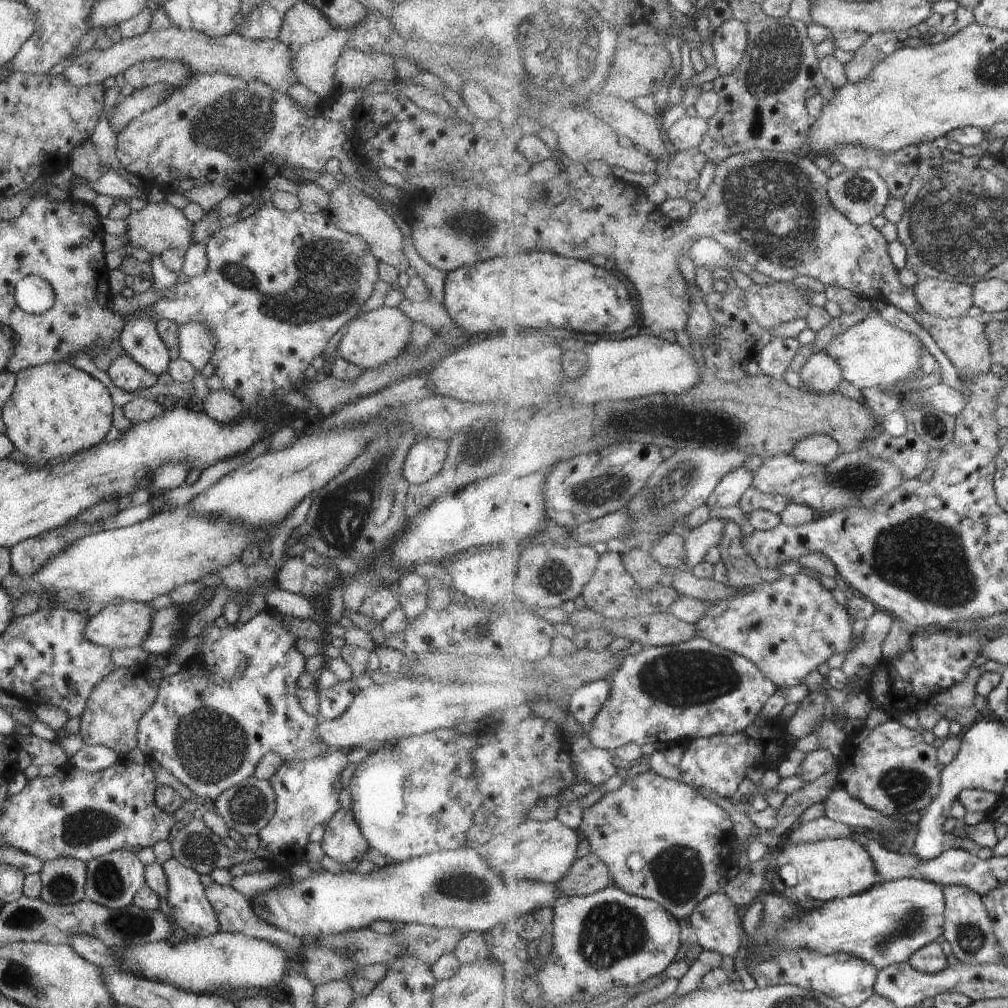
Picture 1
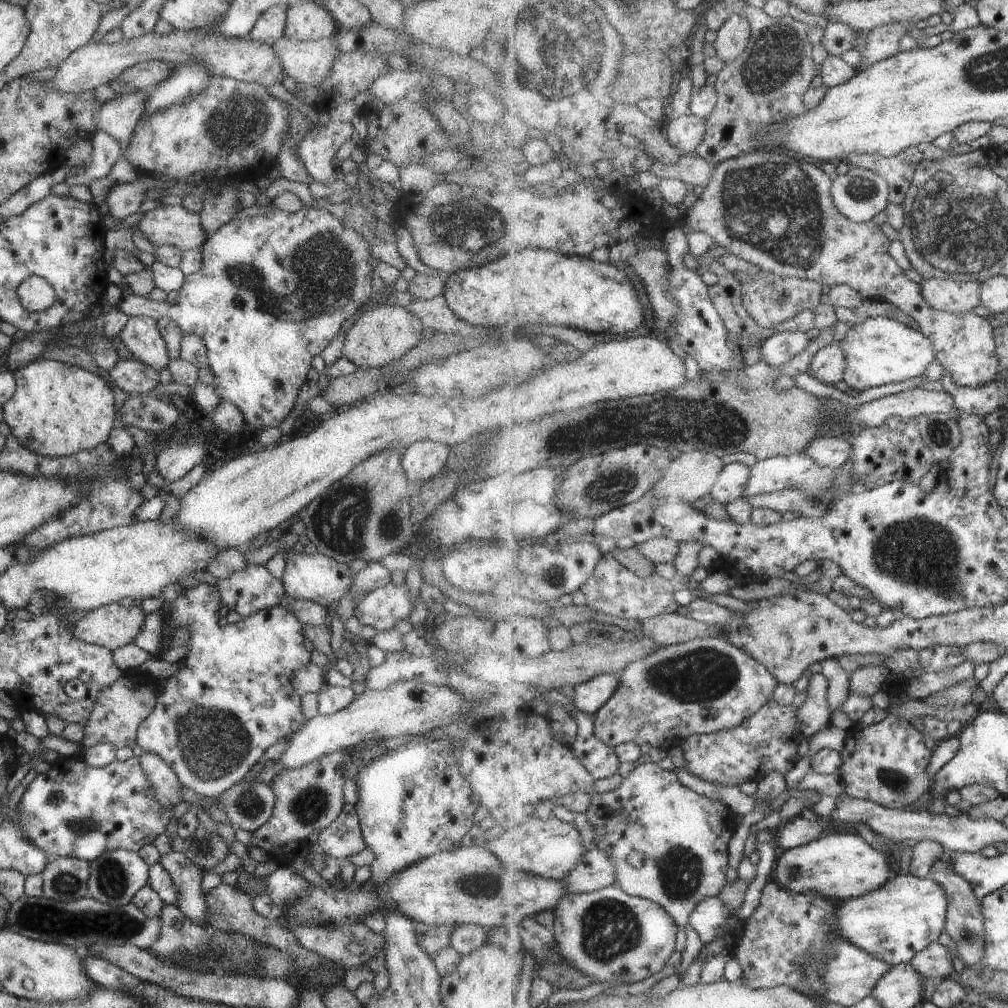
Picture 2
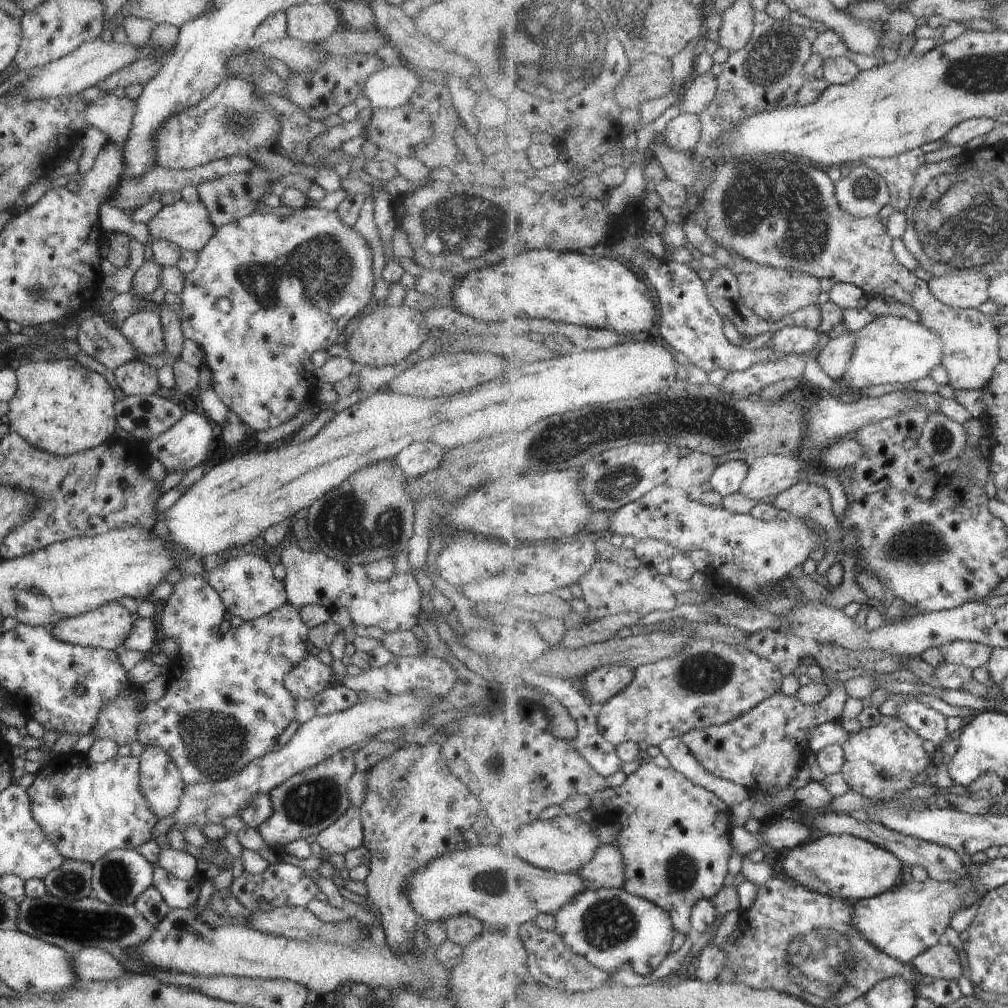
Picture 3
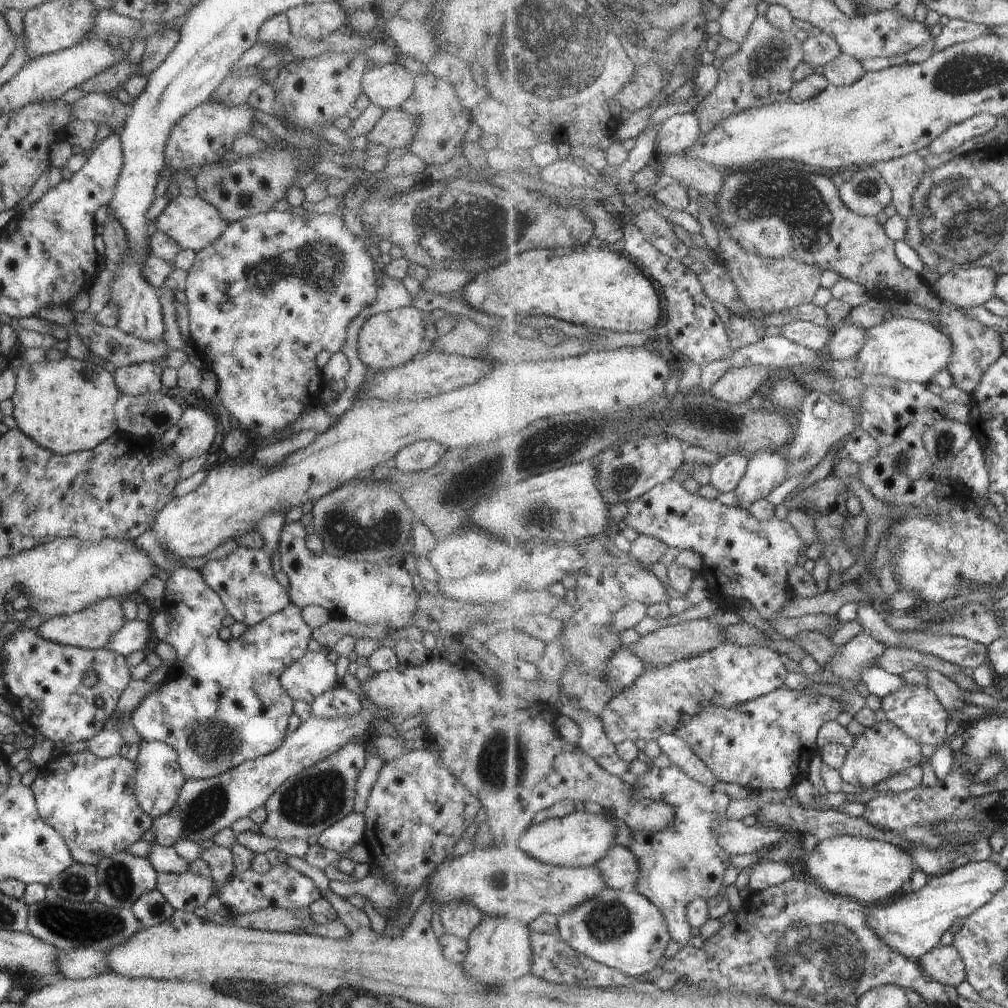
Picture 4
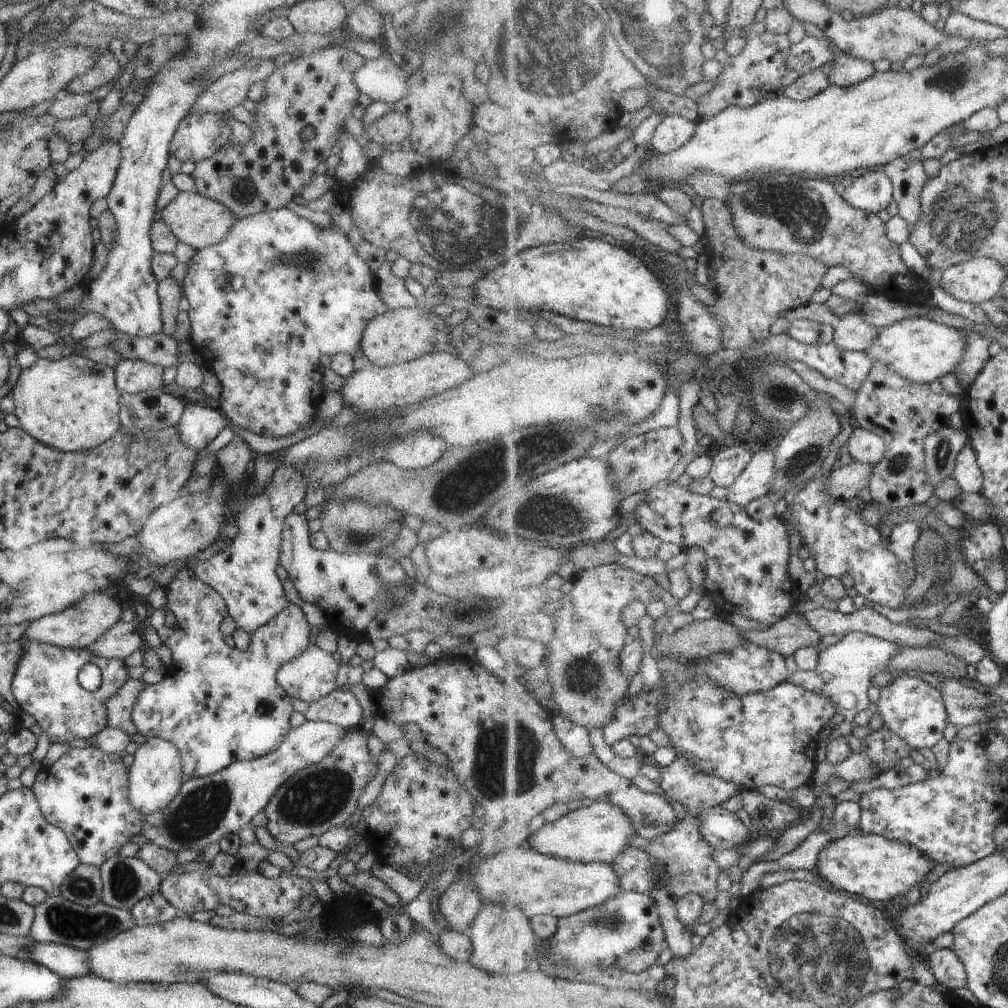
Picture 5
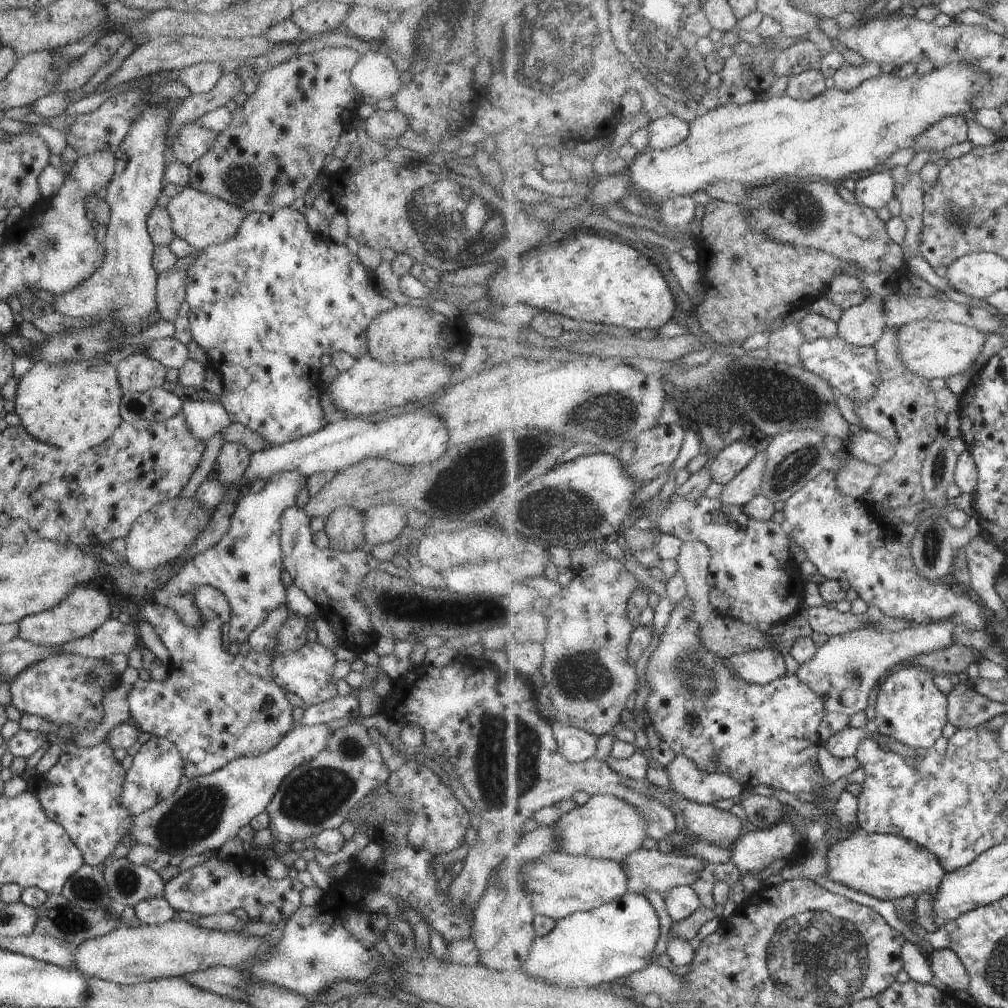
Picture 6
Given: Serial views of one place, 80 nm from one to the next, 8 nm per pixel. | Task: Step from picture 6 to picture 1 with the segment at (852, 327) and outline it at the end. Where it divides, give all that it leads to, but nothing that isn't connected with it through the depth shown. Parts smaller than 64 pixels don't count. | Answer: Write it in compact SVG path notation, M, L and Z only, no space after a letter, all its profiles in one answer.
M815 352L798 373L806 385L801 389L824 395L837 392L844 379L839 363L825 352Z

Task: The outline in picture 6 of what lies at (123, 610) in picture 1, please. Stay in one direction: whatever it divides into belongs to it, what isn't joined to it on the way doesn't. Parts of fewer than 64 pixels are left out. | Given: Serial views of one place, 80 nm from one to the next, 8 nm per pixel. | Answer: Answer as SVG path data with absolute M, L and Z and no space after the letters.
M79 585L53 608L19 619L15 623L18 626L17 637L36 645L59 646L86 637L96 631L109 618L110 612L111 609L109 609L109 602L105 594Z

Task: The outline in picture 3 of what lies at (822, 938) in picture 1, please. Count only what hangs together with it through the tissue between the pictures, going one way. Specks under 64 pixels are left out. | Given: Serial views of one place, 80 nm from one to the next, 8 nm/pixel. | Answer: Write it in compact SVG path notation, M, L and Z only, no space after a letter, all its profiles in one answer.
M969 874L963 881L944 883L928 877L922 882L904 882L879 896L853 902L852 925L873 946L911 965L914 958L939 945L941 936L951 935L949 922L954 912L981 902L983 893L978 888Z

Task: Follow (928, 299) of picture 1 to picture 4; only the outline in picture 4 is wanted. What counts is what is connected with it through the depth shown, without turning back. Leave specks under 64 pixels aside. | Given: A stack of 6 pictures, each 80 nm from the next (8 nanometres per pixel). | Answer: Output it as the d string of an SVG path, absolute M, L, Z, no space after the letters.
M979 266L959 267L934 283L935 293L960 309L983 306L995 297L999 275L993 269Z

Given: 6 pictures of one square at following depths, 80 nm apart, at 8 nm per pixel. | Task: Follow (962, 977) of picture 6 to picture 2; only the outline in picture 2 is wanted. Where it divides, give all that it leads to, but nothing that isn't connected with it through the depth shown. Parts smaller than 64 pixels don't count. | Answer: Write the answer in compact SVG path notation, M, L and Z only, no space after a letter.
M933 943L925 950L915 954L910 963L924 977L940 981L955 974L954 957L955 953L947 949L947 947L939 943Z

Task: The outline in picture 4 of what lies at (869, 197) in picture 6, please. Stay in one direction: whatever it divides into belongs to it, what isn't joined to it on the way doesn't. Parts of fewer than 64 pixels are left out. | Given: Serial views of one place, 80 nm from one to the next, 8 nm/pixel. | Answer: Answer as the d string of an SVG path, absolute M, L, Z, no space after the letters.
M873 166L853 170L849 181L839 187L844 203L857 214L879 216L892 204L894 194L885 177Z

